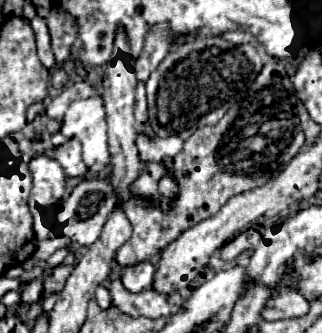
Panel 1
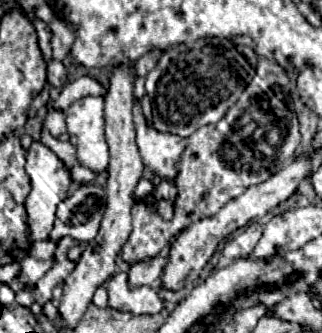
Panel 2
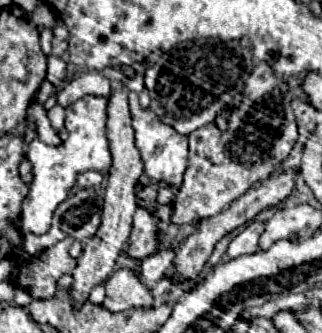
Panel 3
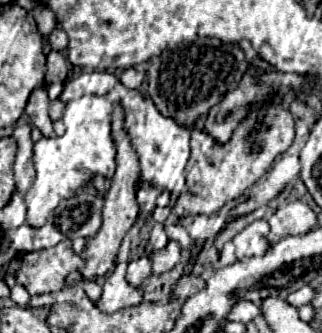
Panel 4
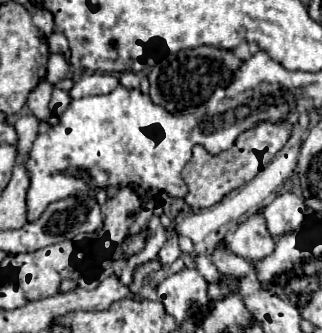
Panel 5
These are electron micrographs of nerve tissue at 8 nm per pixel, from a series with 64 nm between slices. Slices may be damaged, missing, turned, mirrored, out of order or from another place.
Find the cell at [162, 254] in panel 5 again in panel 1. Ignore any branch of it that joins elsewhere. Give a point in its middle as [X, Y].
[138, 278]

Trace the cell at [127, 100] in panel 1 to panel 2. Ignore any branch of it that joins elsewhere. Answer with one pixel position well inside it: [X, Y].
[96, 267]

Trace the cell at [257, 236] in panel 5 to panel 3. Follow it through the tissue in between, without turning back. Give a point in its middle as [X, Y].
[247, 242]

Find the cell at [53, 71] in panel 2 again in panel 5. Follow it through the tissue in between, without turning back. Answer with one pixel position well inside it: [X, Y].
[58, 68]

